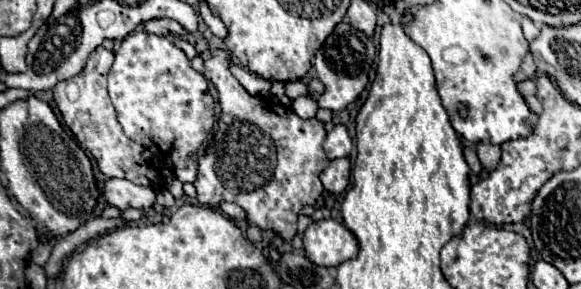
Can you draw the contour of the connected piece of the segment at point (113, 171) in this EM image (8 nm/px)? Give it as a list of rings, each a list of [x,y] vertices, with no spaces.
[[[98,46],[90,54],[80,74],[68,80],[62,80],[54,86],[54,102],[62,114],[64,124],[74,132],[80,146],[96,158],[102,174],[106,174],[108,178],[126,178],[138,186],[160,190],[164,186],[162,174],[152,164],[148,166],[148,162],[142,158],[144,146],[130,140],[116,118],[116,110],[110,102],[108,88],[106,88],[106,78],[112,68],[112,62],[114,62],[114,54]]]

